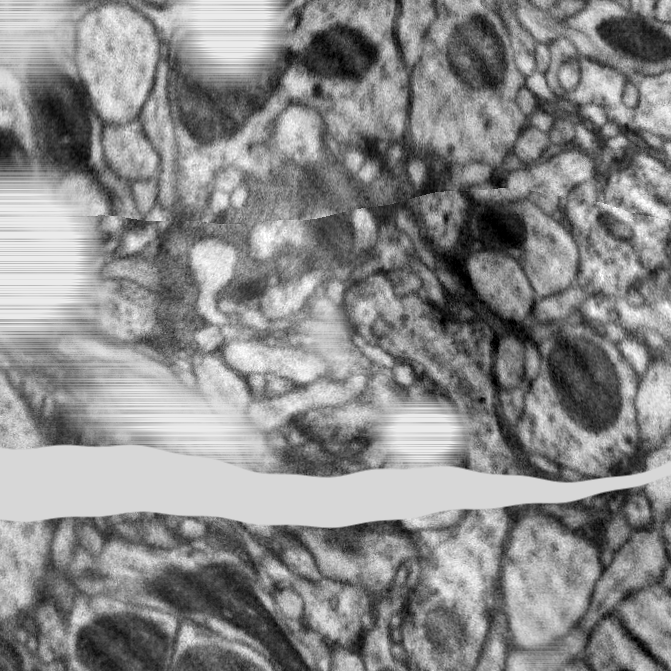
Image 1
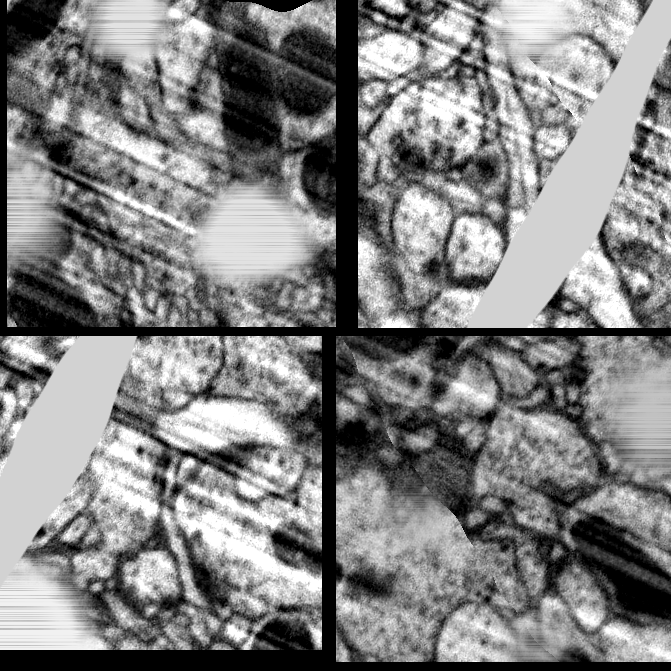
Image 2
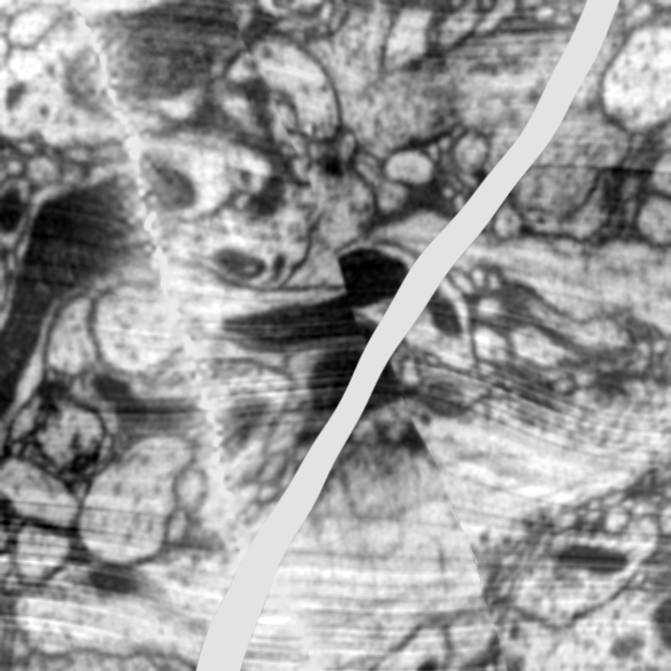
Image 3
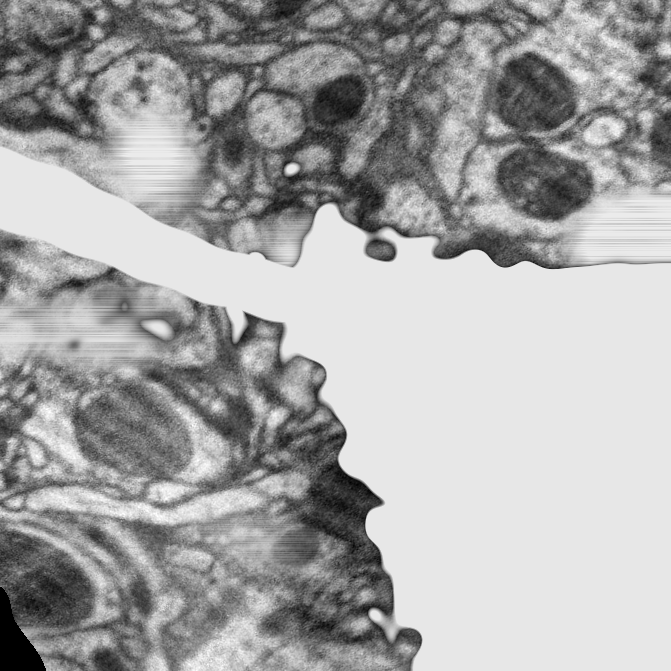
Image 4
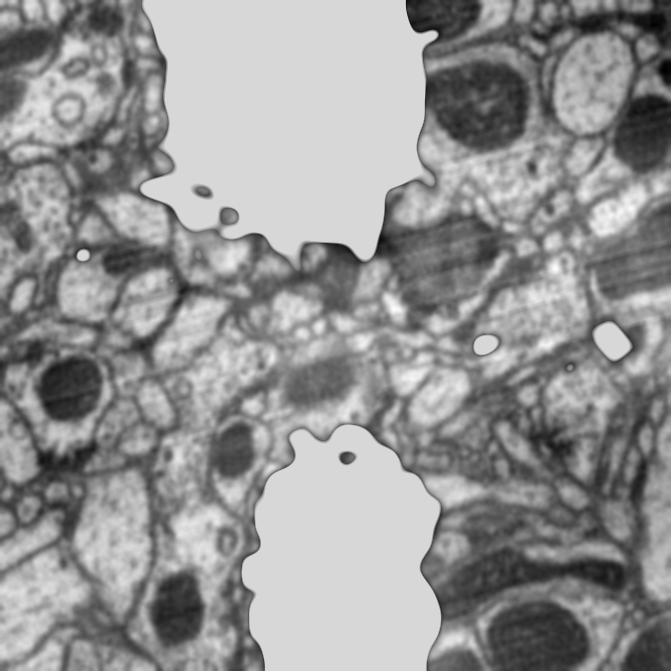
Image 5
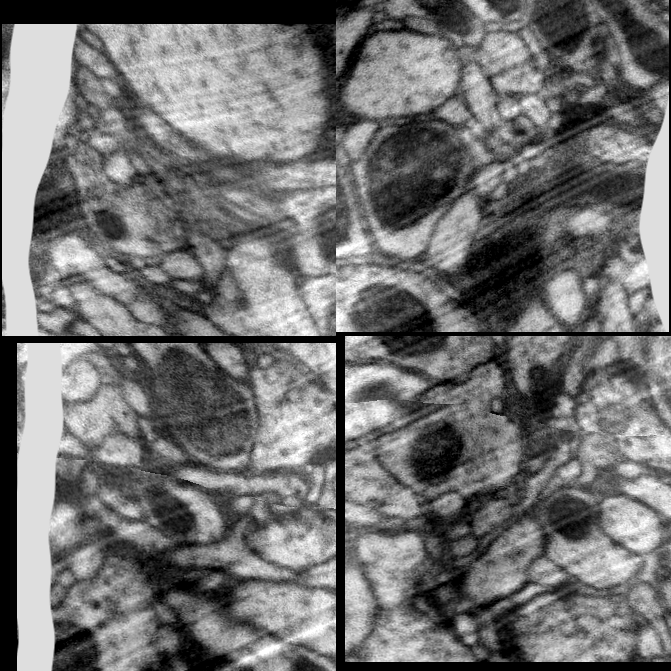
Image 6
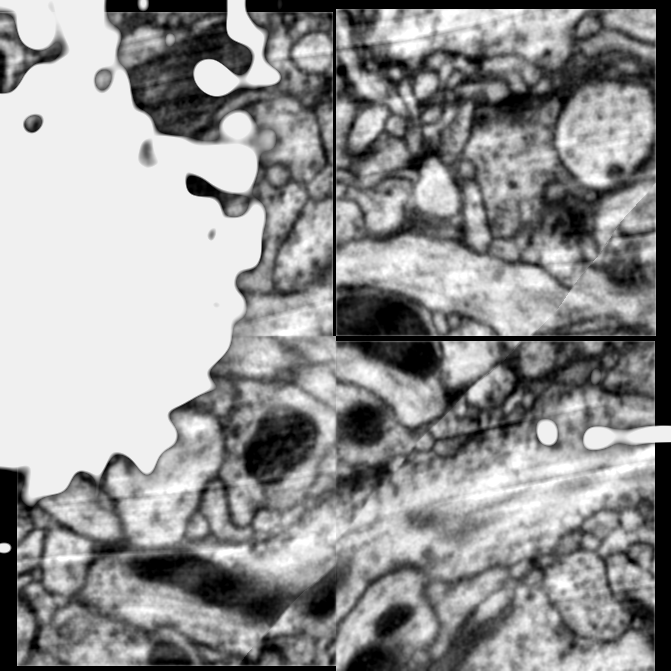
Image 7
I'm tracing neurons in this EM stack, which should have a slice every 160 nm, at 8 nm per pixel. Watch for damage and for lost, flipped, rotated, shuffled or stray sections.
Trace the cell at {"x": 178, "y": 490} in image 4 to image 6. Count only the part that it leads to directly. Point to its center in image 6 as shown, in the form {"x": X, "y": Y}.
{"x": 228, "y": 355}

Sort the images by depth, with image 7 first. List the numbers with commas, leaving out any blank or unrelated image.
7, 3, 2, 5, 1, 6, 4

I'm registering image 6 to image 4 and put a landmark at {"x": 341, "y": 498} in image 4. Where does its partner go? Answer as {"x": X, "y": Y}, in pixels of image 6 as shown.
{"x": 47, "y": 234}

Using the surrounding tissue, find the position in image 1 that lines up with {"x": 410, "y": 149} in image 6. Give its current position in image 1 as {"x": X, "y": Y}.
{"x": 196, "y": 72}

